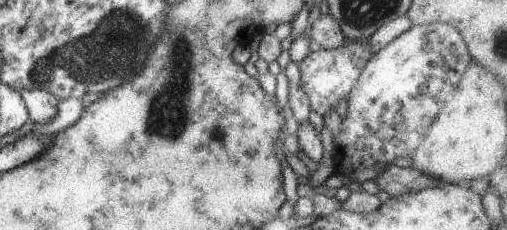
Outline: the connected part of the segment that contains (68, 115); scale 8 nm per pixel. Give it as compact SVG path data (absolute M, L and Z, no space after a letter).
M76 97L60 99L58 112L52 120L49 120L47 123L34 123L33 130L21 137L27 137L32 133L35 135L56 136L68 127L76 124L78 119L82 118L84 111L85 107L82 103L82 99Z

